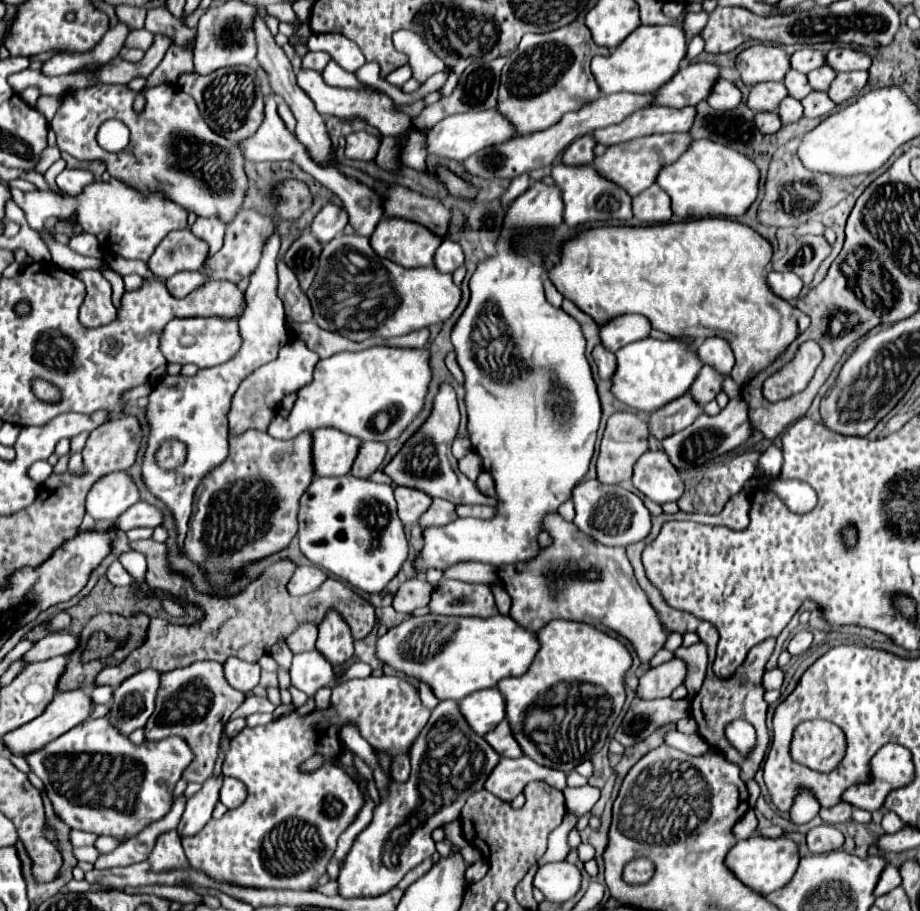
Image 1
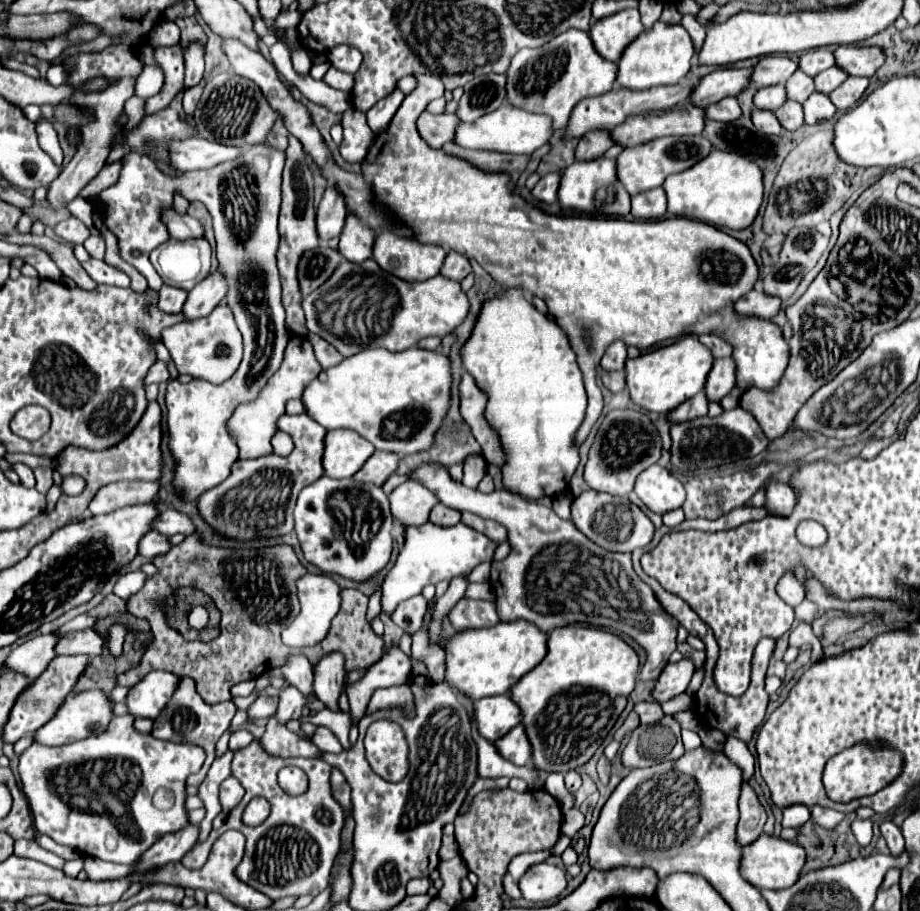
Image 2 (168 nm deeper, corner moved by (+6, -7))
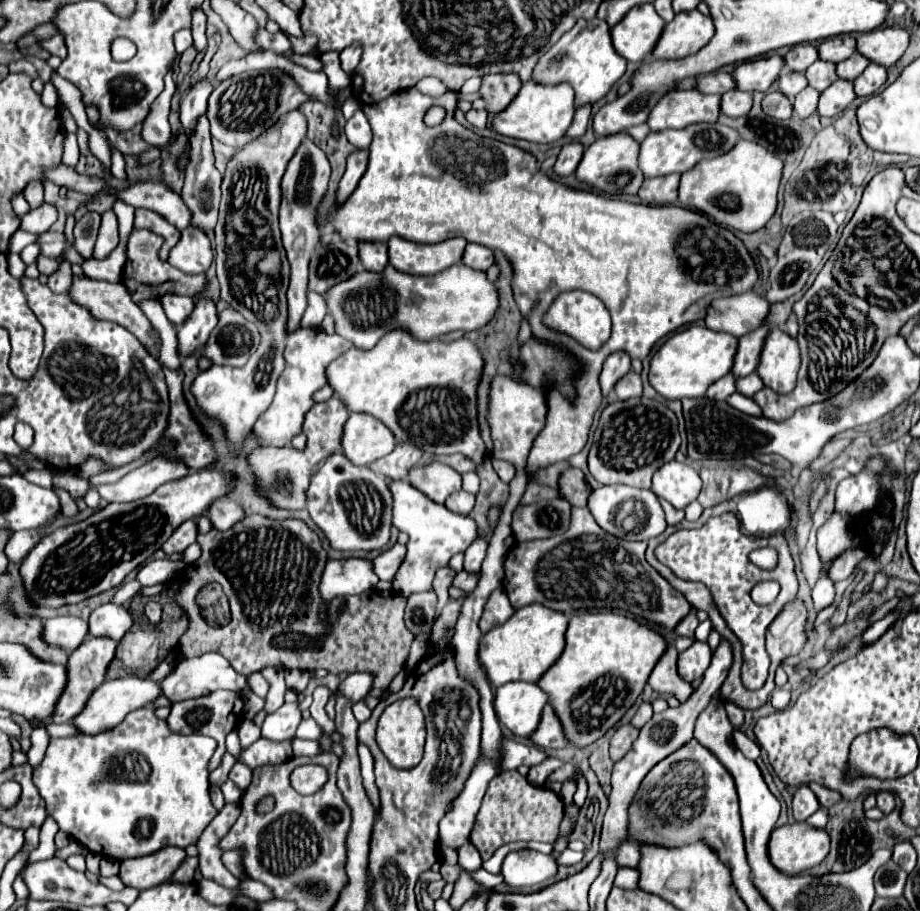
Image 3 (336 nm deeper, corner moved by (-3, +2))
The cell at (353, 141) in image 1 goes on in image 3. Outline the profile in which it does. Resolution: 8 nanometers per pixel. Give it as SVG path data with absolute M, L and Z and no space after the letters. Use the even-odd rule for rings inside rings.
M357 110L353 114L353 118L347 120L345 134L347 134L347 140L355 148L359 148L359 150L367 150L369 148L369 144L371 144L371 126L369 126L369 120L365 118L363 110Z

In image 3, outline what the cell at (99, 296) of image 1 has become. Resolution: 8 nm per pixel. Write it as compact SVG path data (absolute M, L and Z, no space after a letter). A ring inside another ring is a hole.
M47 230L47 232L37 234L37 242L35 242L35 244L39 244L41 254L45 254L45 256L49 256L49 258L57 258L57 256L63 252L63 248L65 248L67 238L65 238L65 234L61 234L61 232L51 232L51 230Z

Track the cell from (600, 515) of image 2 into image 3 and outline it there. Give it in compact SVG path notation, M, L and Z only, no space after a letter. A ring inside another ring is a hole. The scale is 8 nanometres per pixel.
M599 486L589 496L589 510L595 518L595 522L615 538L629 538L629 540L649 540L659 536L665 528L665 512L657 500L657 496L651 490L641 490L633 486Z

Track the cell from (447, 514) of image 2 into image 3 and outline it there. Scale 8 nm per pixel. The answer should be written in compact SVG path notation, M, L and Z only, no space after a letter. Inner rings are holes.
M459 490L457 494L451 494L445 500L445 506L455 514L469 514L473 504L475 504L475 496L469 492L463 492L463 490Z

